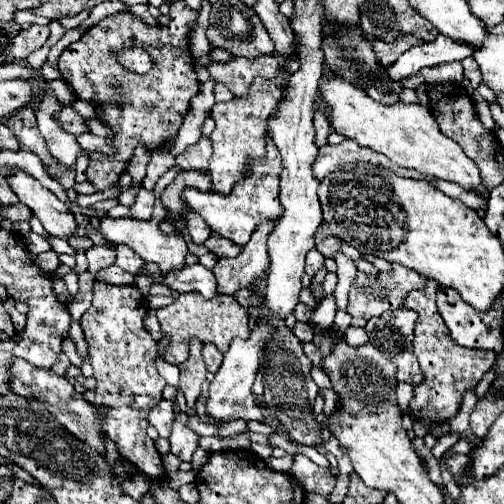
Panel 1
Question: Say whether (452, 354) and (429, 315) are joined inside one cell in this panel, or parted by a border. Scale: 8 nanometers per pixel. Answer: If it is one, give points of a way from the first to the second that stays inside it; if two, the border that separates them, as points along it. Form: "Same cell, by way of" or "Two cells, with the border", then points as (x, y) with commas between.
Same cell, by way of (440, 335)

